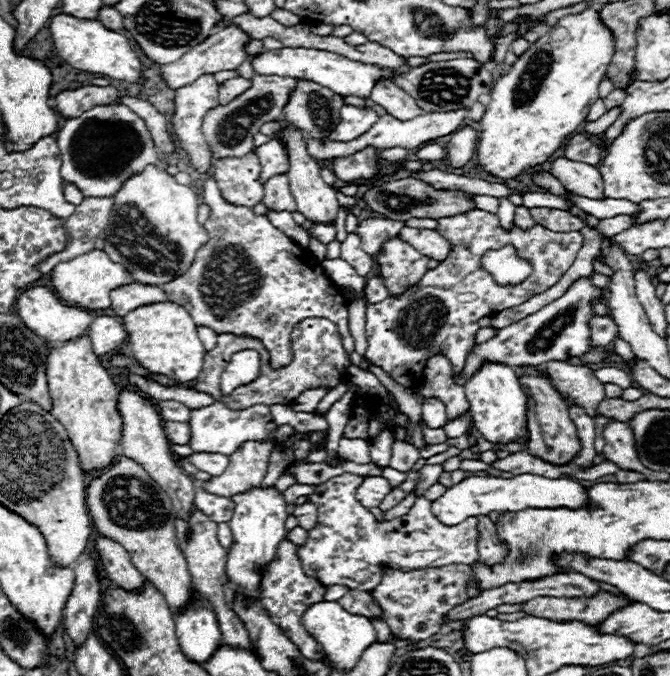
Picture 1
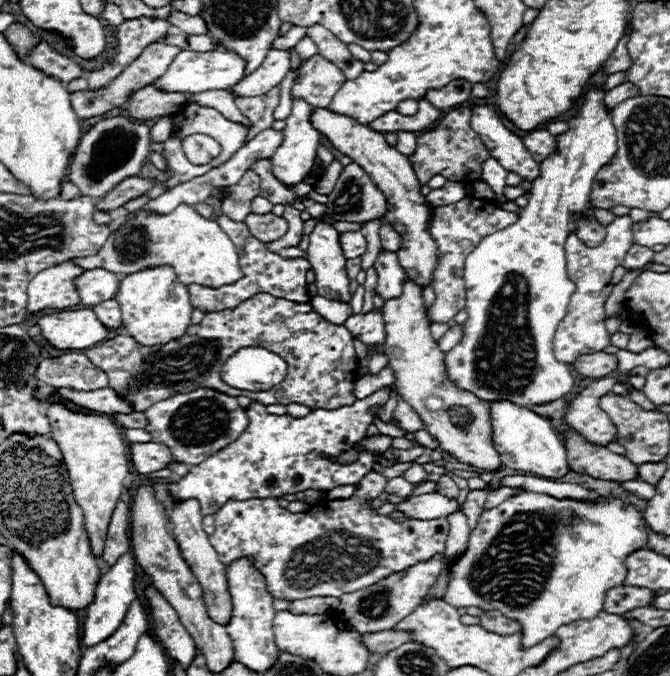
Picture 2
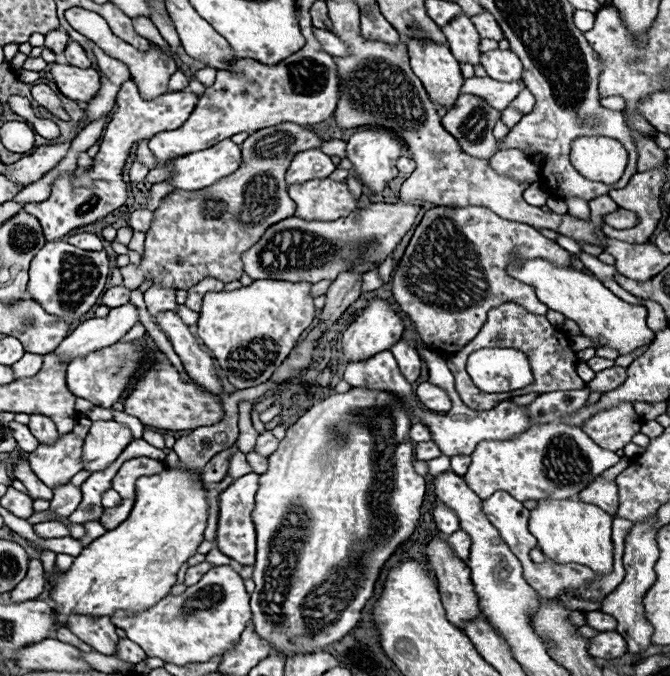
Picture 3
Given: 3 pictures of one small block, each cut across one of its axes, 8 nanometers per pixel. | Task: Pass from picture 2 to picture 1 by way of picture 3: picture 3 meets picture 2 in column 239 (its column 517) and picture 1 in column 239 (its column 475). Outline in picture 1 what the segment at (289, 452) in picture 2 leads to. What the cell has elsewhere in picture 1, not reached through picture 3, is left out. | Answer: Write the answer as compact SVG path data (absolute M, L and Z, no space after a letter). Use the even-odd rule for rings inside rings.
M246 442L236 454L230 456L230 466L222 476L216 476L208 482L200 482L208 492L216 496L232 496L246 492L256 484L262 484L262 478L268 468L268 456L272 442Z

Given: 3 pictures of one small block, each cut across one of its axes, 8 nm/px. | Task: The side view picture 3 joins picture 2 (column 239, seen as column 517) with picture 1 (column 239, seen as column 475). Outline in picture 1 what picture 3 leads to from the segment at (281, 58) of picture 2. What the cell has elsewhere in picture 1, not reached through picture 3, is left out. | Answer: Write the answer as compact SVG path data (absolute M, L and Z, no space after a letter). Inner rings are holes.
M240 76L222 82L222 84L218 86L218 102L220 102L220 104L228 104L228 102L232 102L236 96L240 96L244 90L248 90L250 84L252 84L250 80L240 78Z

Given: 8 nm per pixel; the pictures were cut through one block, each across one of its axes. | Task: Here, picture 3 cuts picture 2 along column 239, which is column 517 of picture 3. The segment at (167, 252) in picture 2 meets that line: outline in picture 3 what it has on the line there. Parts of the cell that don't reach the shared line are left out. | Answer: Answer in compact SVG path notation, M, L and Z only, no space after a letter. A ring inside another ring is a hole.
M532 258L520 264L510 262L506 266L506 272L524 284L530 284L540 302L544 302L550 310L562 312L566 318L574 320L580 326L582 334L592 338L598 346L610 346L620 354L630 354L654 340L654 334L646 326L646 308L620 300L598 278L590 274L584 274L572 266L556 266L544 258Z

